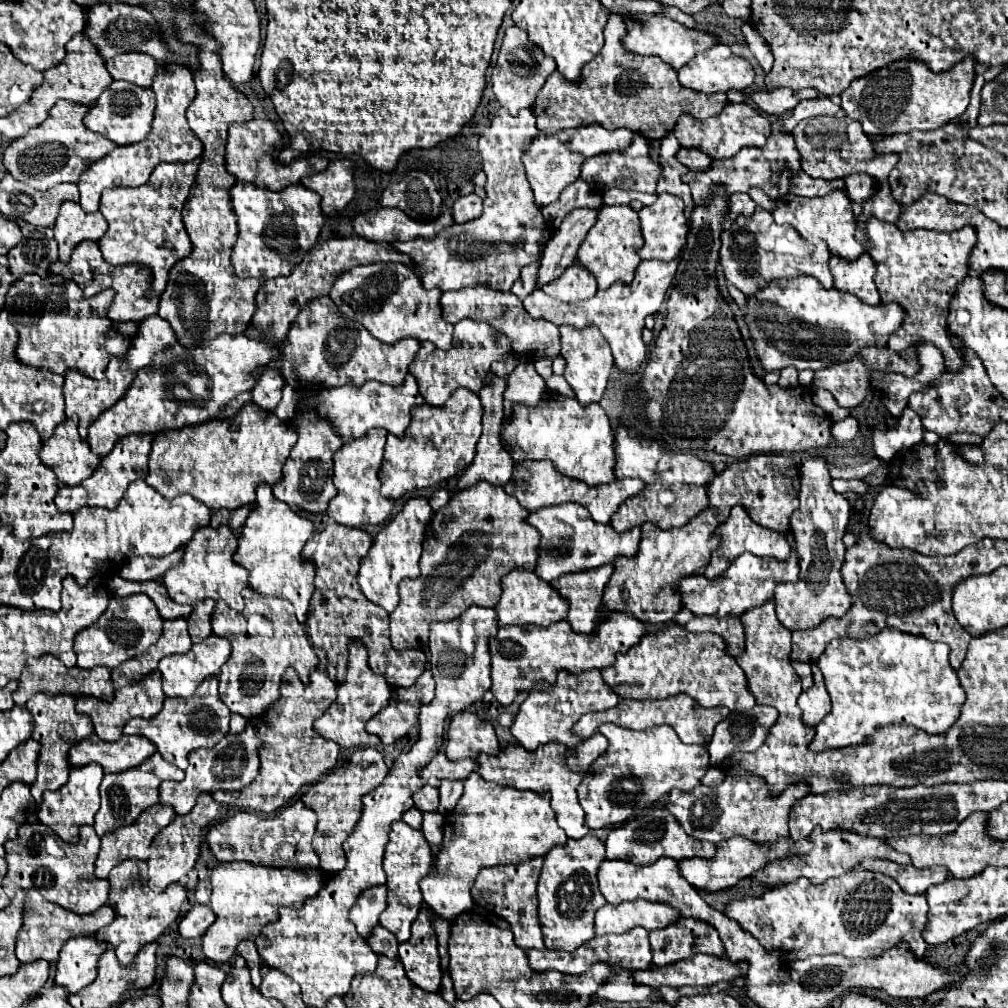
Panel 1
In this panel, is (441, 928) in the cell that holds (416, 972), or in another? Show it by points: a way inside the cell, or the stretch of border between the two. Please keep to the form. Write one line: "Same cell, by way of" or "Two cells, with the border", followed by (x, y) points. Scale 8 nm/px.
Two cells, with the border (436, 915), (431, 916), (430, 923), (431, 928), (434, 929), (434, 937), (438, 944), (438, 957), (440, 957), (441, 970), (444, 973)

